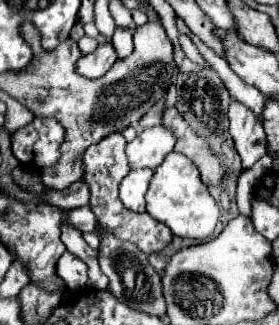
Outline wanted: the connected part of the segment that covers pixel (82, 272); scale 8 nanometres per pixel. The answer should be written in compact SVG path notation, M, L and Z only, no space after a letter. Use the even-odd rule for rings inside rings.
M64 251L64 255L58 259L58 265L56 265L56 273L58 277L66 283L66 287L70 291L78 291L80 287L86 285L88 281L88 275L86 275L86 263L82 263L82 259L78 259L76 255Z

